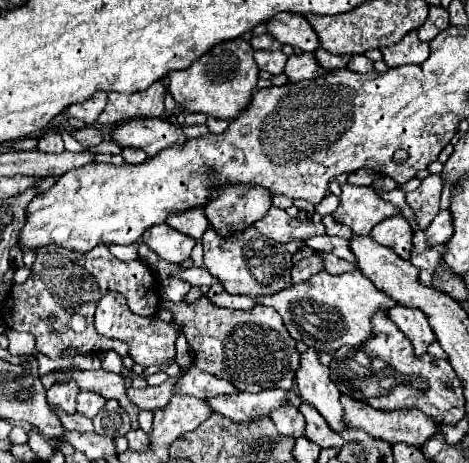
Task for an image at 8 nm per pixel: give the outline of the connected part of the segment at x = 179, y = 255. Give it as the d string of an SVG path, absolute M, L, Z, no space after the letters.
M155 224L151 226L141 240L153 250L159 258L167 262L185 262L191 256L191 250L195 246L193 238L187 238L185 234L179 234L177 230L171 230L167 224Z

